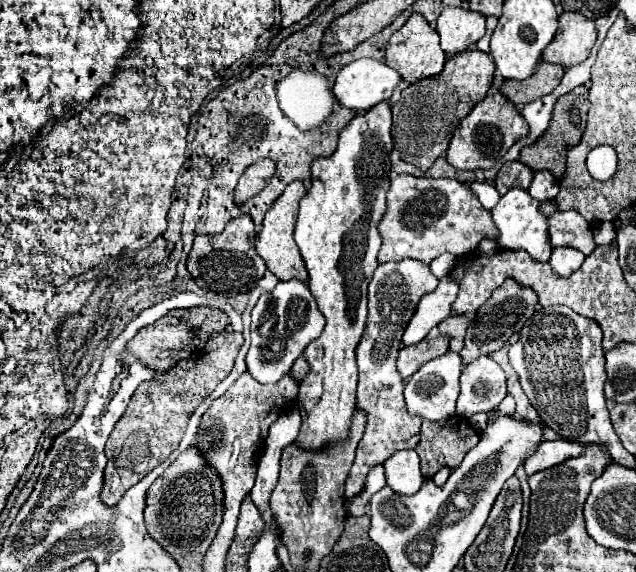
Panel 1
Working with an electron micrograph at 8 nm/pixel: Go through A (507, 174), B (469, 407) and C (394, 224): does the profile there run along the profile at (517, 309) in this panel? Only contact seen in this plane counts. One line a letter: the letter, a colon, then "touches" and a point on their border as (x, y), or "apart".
A: apart
B: touches (474, 360)
C: apart

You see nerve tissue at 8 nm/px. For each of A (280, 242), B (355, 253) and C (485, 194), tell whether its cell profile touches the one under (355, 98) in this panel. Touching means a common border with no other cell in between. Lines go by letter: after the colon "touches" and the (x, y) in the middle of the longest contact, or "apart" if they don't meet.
A: apart
B: touches (372, 106)
C: apart

